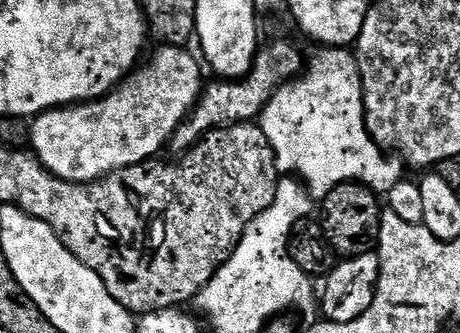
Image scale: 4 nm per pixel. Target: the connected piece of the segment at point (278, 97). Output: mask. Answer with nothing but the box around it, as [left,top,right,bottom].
[261,47,405,198]

